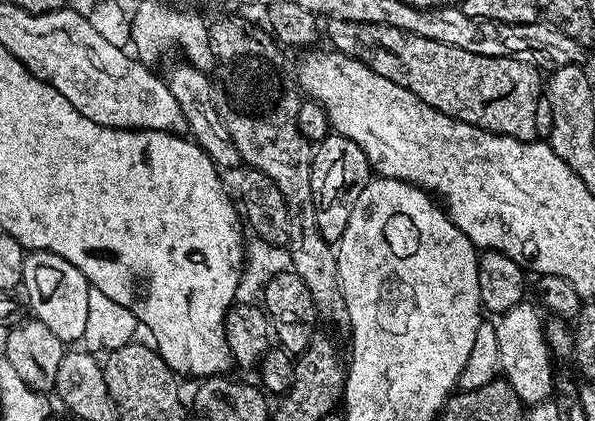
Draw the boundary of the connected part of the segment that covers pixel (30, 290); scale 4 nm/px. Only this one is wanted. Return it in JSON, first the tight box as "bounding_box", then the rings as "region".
{"bounding_box":[22,250,92,344],"region":[[[48,250],[28,253],[25,260],[22,289],[27,290],[25,302],[30,313],[32,310],[35,313],[32,315],[38,322],[45,324],[45,328],[49,328],[53,336],[57,336],[64,344],[75,344],[82,339],[85,332],[85,319],[89,317],[89,292],[92,289],[91,283],[85,280],[85,276],[76,266],[69,264],[69,260],[61,260],[61,256],[50,254]]]}

